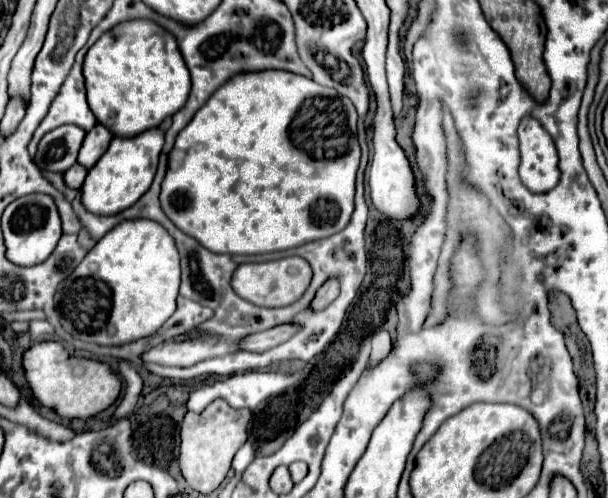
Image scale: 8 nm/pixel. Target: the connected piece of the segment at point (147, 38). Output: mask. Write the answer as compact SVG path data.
M125 20L107 30L87 52L83 64L83 76L87 86L87 100L97 116L115 136L137 136L149 128L157 128L167 116L173 116L187 102L191 90L191 76L185 60L179 52L177 40L171 32L163 30L153 20Z

